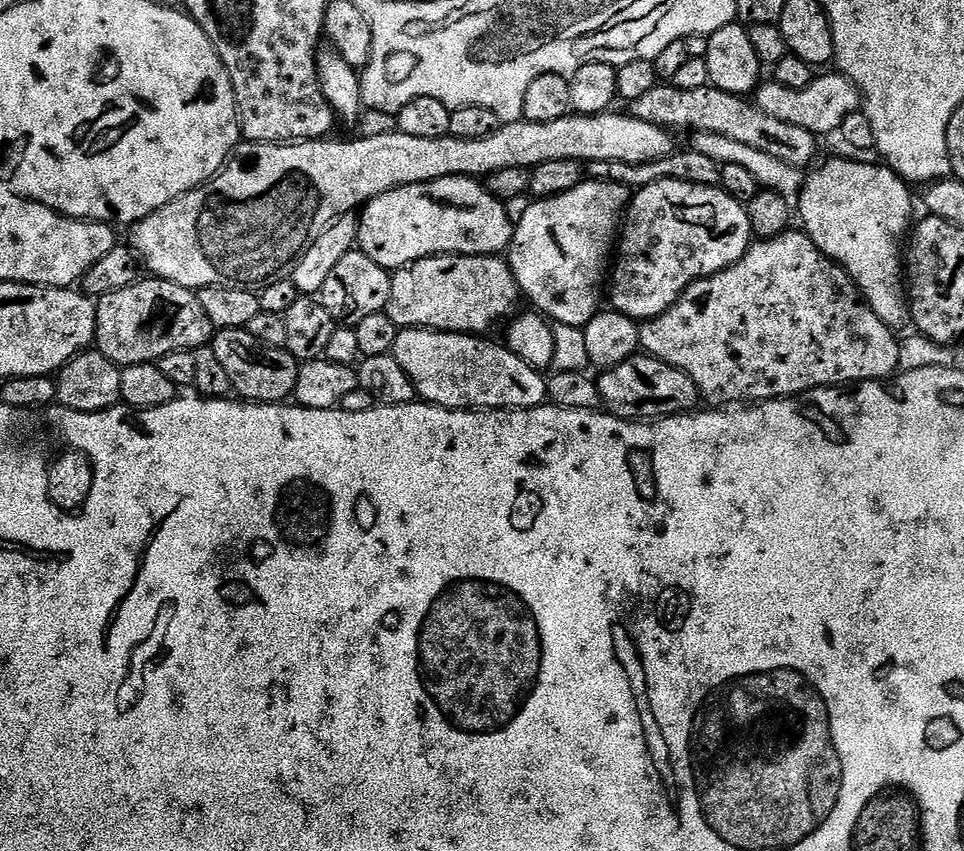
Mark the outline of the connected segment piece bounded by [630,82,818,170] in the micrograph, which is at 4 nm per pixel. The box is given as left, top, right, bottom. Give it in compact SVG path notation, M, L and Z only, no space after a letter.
M660 82L644 97L631 101L630 112L639 120L657 124L659 128L692 128L695 133L714 132L742 142L744 146L750 146L754 150L762 150L762 154L770 154L770 158L778 158L778 162L786 162L786 166L801 170L807 169L816 156L818 137L813 132L802 126L790 126L790 122L782 122L782 118L766 114L756 103L743 95L727 93L726 90L713 86L702 90L678 90L671 82Z

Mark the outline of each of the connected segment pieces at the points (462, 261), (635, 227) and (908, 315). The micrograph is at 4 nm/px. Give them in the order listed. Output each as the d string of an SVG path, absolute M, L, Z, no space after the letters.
M499 255L494 256L427 256L421 260L415 260L404 268L395 269L392 272L392 285L390 286L390 302L387 306L387 314L396 324L397 329L405 328L432 328L436 332L463 332L465 334L488 334L492 324L507 321L517 311L516 299L521 299L520 287L516 285L516 279L512 273L512 267L508 265L507 259Z
M659 180L639 189L631 197L618 236L614 263L610 268L611 307L632 320L652 320L670 310L674 302L694 281L718 274L737 264L746 253L754 237L747 207L719 186L707 188L681 180Z
M828 160L821 168L813 167L807 173L804 181L804 187L798 197L798 220L801 220L803 231L808 233L808 236L818 246L818 250L822 250L831 260L835 260L837 264L841 264L848 272L850 277L858 287L860 293L863 294L864 300L870 306L870 310L874 310L874 314L878 314L878 318L882 318L882 322L886 322L886 326L890 326L894 330L909 327L912 324L912 310L908 306L908 294L906 291L906 268L902 263L902 253L906 248L906 237L909 235L910 229L913 227L914 219L912 220L912 192L903 176L892 171L891 168L883 163L877 164L859 164L856 160Z

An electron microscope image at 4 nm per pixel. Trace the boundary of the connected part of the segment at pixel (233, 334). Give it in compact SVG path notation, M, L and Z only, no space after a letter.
M222 328L213 335L210 346L218 362L226 370L237 397L257 404L279 404L287 401L296 391L301 361L288 353L285 347L266 346L254 338L247 328Z

